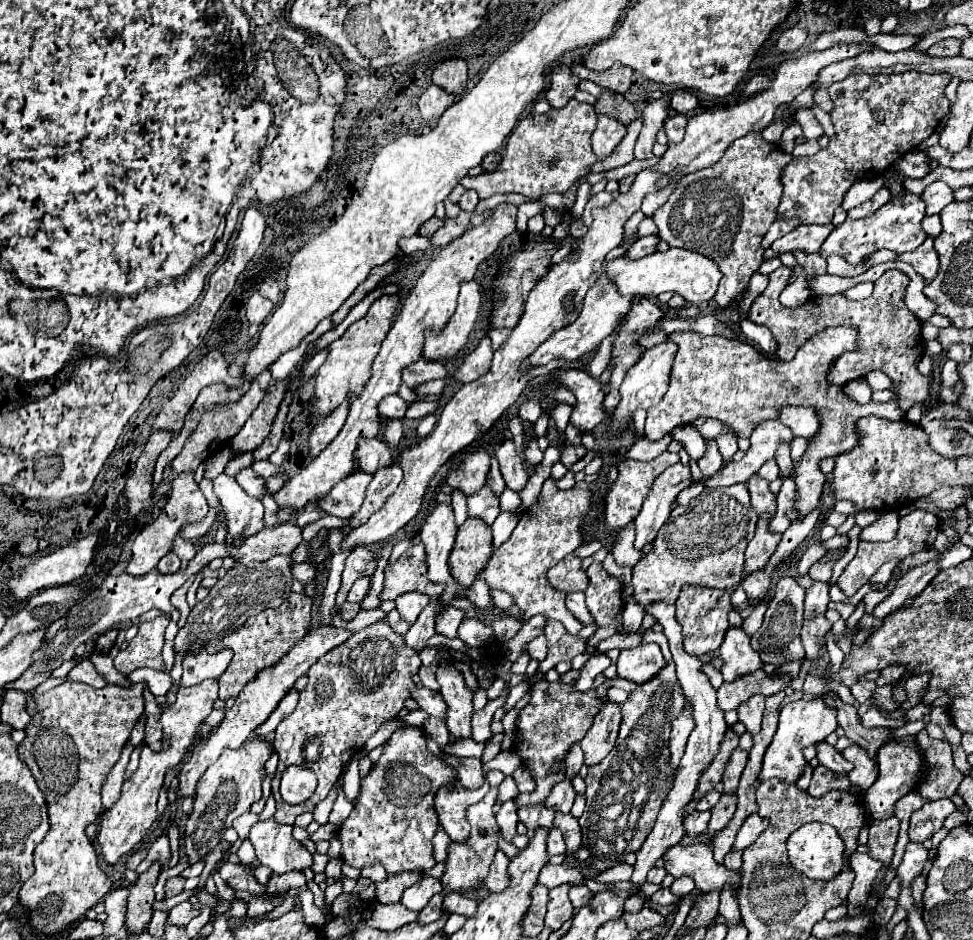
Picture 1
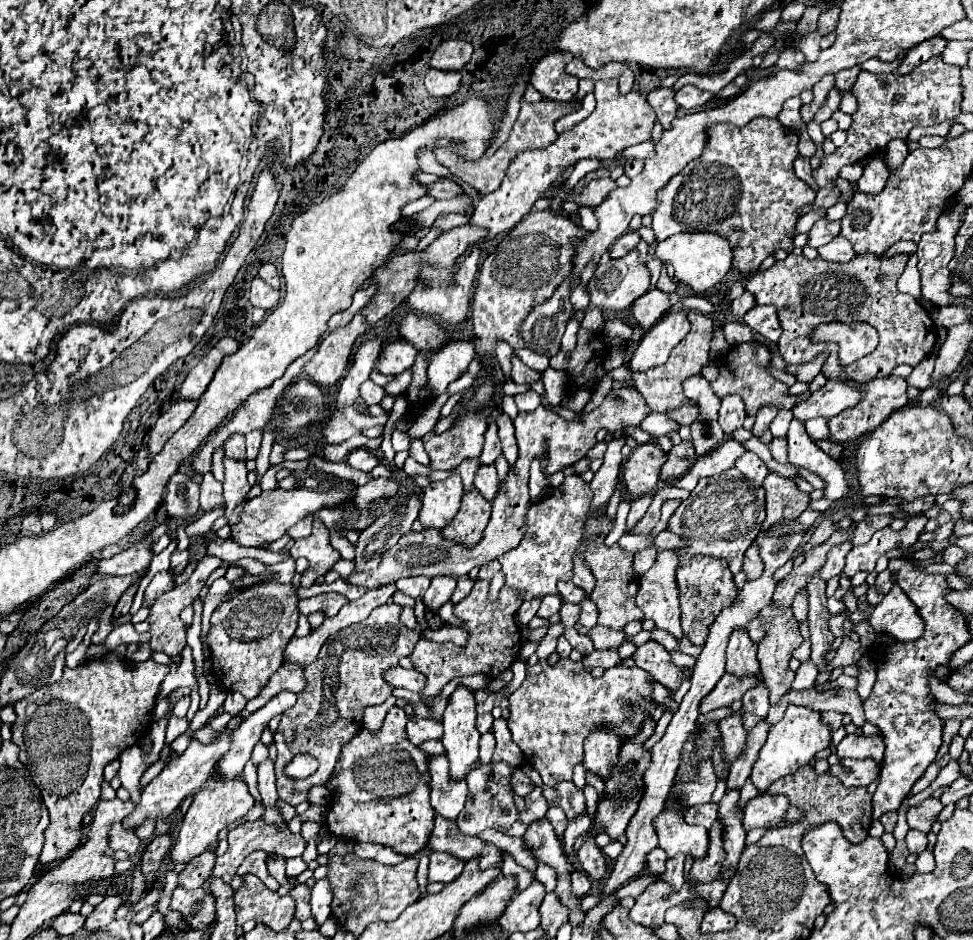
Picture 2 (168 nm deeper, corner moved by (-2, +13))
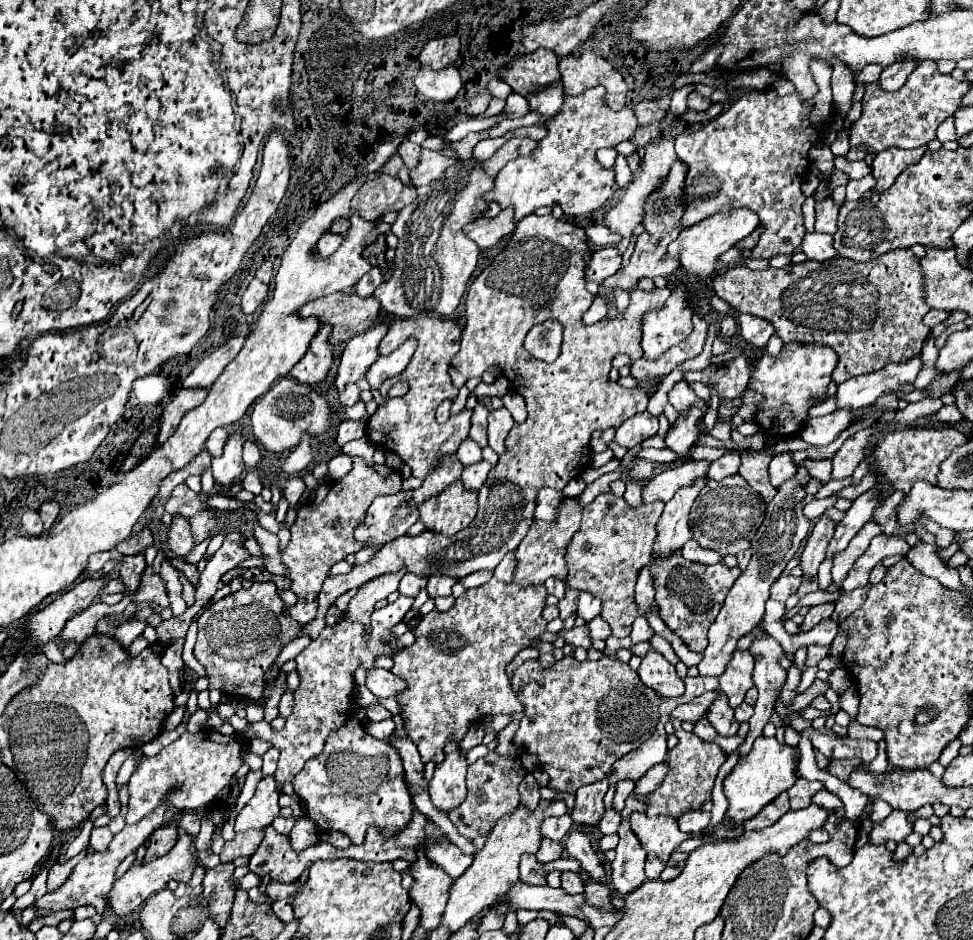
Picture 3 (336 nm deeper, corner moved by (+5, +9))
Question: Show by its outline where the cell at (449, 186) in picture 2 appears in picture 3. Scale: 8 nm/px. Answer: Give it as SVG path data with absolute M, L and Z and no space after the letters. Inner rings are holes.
M383 175L379 179L367 181L351 201L351 209L363 219L373 221L387 211L399 211L417 201L415 187L407 187L399 177Z

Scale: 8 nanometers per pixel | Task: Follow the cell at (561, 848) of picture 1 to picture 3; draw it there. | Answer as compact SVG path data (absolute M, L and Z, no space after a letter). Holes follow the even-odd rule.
M567 813L567 815L561 815L561 817L549 817L545 823L541 823L541 831L543 831L545 837L549 837L553 841L561 841L569 833L571 825L573 825L573 819Z

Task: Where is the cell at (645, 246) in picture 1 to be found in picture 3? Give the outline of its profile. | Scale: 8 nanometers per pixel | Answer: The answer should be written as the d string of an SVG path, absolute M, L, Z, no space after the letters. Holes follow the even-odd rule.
M603 247L603 249L593 253L593 257L591 257L589 265L587 265L585 277L601 283L605 277L609 277L609 275L619 271L621 261L623 261L623 257L619 255L617 247Z

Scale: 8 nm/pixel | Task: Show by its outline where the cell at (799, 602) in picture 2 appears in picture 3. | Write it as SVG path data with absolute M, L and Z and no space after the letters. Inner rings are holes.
M781 575L781 577L773 583L773 587L771 587L771 599L785 603L791 595L795 595L795 593L797 593L797 589L799 589L799 585L801 585L801 581L803 581L801 577Z

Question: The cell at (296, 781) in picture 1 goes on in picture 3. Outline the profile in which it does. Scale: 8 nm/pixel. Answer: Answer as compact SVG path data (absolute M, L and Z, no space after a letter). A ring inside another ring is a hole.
M351 717L327 739L325 749L305 763L305 767L293 779L293 787L305 803L307 817L313 819L321 831L345 833L355 845L361 845L369 827L377 827L385 837L393 837L393 833L401 833L401 829L409 825L409 819L413 817L413 801L403 775L401 757L397 757L397 749L389 745L389 739L375 739L365 731L359 719Z

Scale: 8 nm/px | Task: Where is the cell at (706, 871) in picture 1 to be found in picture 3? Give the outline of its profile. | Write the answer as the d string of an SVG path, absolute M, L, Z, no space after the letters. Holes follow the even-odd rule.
M645 813L631 815L631 829L639 837L643 849L647 853L655 853L665 863L671 853L685 839L693 837L691 833L683 833L673 817L647 817Z

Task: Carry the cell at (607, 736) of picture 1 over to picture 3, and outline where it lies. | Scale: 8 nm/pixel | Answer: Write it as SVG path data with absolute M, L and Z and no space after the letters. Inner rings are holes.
M607 777L601 781L595 781L595 785L585 785L577 789L575 793L575 807L573 807L573 821L575 823L587 823L587 825L597 825L597 821L603 815L603 797L609 789Z

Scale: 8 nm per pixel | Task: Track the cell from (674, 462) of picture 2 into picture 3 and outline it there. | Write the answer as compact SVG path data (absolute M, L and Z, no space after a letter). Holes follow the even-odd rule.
M691 409L687 415L679 415L677 423L671 427L669 435L665 437L665 445L677 455L683 457L685 453L691 451L693 443L697 441L697 427L695 421L703 417L703 413L699 409Z

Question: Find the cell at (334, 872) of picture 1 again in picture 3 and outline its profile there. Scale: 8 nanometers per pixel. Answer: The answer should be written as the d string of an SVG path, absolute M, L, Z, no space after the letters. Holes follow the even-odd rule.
M281 899L281 901L273 901L273 911L277 913L277 917L285 923L289 923L293 919L293 899Z

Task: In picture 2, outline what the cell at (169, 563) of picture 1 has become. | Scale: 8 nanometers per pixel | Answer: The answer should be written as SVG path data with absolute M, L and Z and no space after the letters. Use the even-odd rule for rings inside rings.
M174 551L172 553L172 559L170 559L170 569L174 569L176 571L176 575L180 575L180 573L184 573L184 569L186 569L186 565L190 563L190 555L188 555L188 551Z

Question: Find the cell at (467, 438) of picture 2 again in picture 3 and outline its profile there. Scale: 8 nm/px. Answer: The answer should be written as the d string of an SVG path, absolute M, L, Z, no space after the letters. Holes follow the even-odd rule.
M419 315L413 319L395 319L389 325L389 331L379 345L379 353L381 355L391 353L395 347L405 343L405 339L409 339L409 337L417 339L417 349L415 349L407 369L403 373L387 379L379 387L379 393L385 397L385 403L379 405L379 409L369 417L367 435L375 445L381 445L387 451L397 453L405 461L405 465L409 465L413 469L413 477L423 481L427 477L427 473L433 471L435 465L441 463L441 457L455 455L461 441L465 441L469 437L471 411L463 409L459 415L449 417L449 421L443 425L437 423L437 419L435 419L437 405L443 399L455 399L459 393L459 389L451 383L447 367L449 367L451 359L455 357L455 353L459 351L461 327L451 319L427 317L427 315ZM399 381L407 383L409 391L399 399L389 399L387 397L389 389Z

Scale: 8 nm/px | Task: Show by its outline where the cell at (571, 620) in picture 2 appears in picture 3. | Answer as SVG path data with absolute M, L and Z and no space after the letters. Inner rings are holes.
M567 587L567 593L565 593L565 597L559 601L557 607L559 607L559 611L561 611L561 621L565 621L567 617L575 615L575 611L577 611L577 591Z

